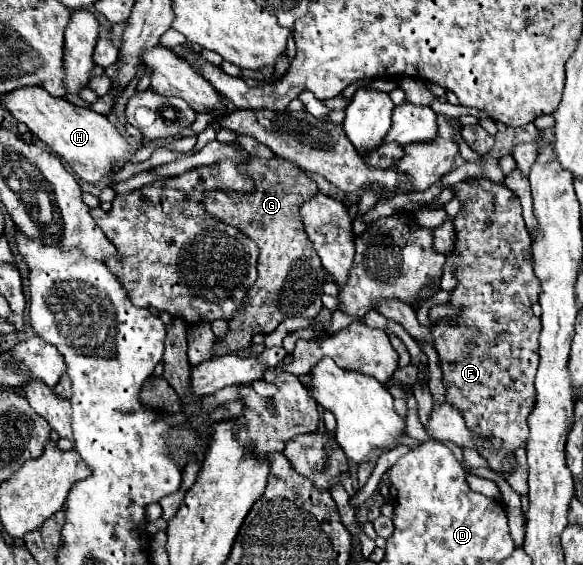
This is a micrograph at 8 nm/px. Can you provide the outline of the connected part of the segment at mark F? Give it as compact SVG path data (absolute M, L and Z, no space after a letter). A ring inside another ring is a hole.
M466 179L456 187L456 195L464 203L462 211L454 219L456 227L456 251L460 255L456 277L458 287L452 291L450 305L462 307L458 315L454 315L460 325L450 325L446 319L434 325L432 337L434 347L440 355L440 365L444 371L446 385L446 401L456 405L470 429L474 433L482 433L482 437L500 437L506 445L508 453L514 453L516 447L524 445L528 437L526 417L534 407L534 375L538 369L538 337L540 337L540 319L532 313L532 303L538 301L540 285L534 277L534 269L530 265L530 233L526 231L522 219L522 207L508 187L492 181L476 181ZM480 331L480 337L474 341L472 333Z

